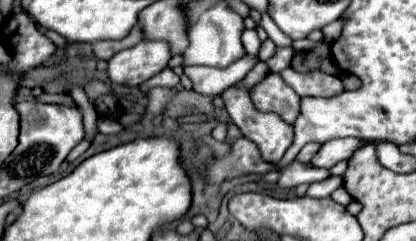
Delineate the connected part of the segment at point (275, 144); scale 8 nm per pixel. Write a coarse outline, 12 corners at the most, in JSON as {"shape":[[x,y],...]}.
{"shape":[[246,89],[222,93],[242,135],[268,163],[292,145],[292,125],[258,113]]}

